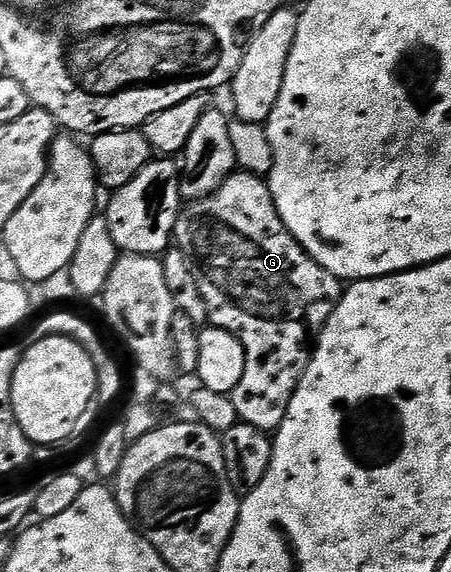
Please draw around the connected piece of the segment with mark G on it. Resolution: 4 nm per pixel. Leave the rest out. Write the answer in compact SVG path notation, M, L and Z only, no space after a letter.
M234 171L219 190L202 200L186 203L173 234L176 247L182 248L197 266L199 290L203 290L203 298L207 298L209 324L235 334L245 351L243 378L239 378L239 386L231 393L238 421L276 433L307 370L321 327L341 300L342 281L305 253L300 242L287 230L283 218L279 218L268 183L248 171Z

